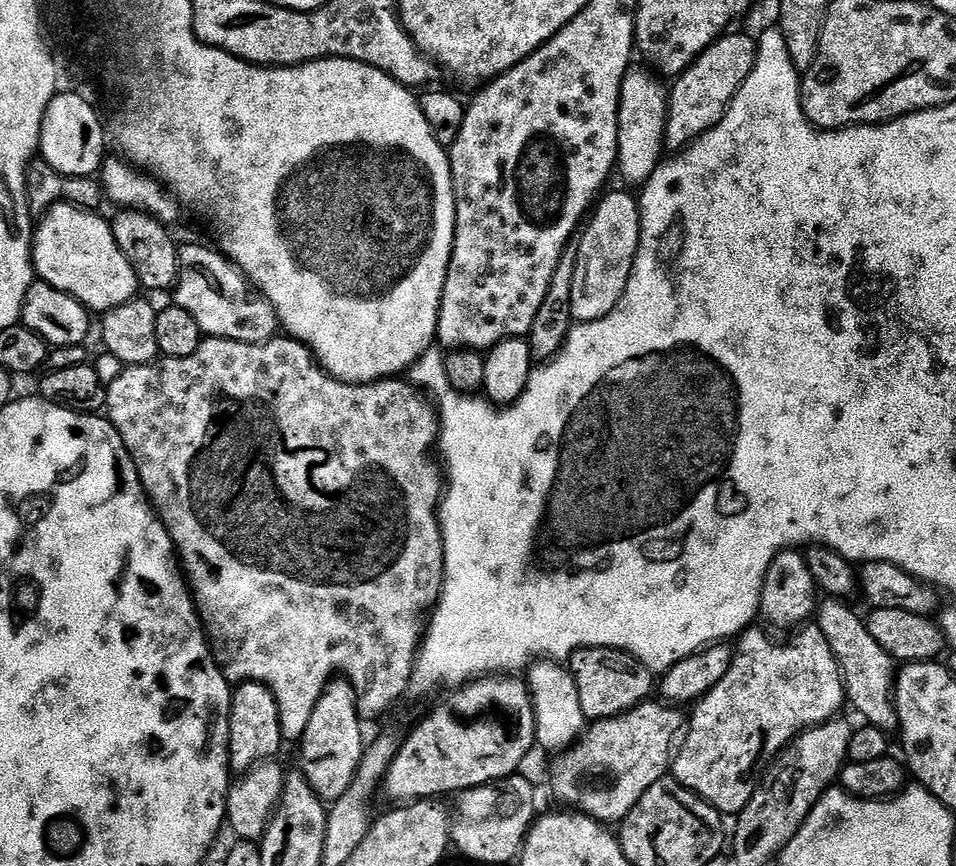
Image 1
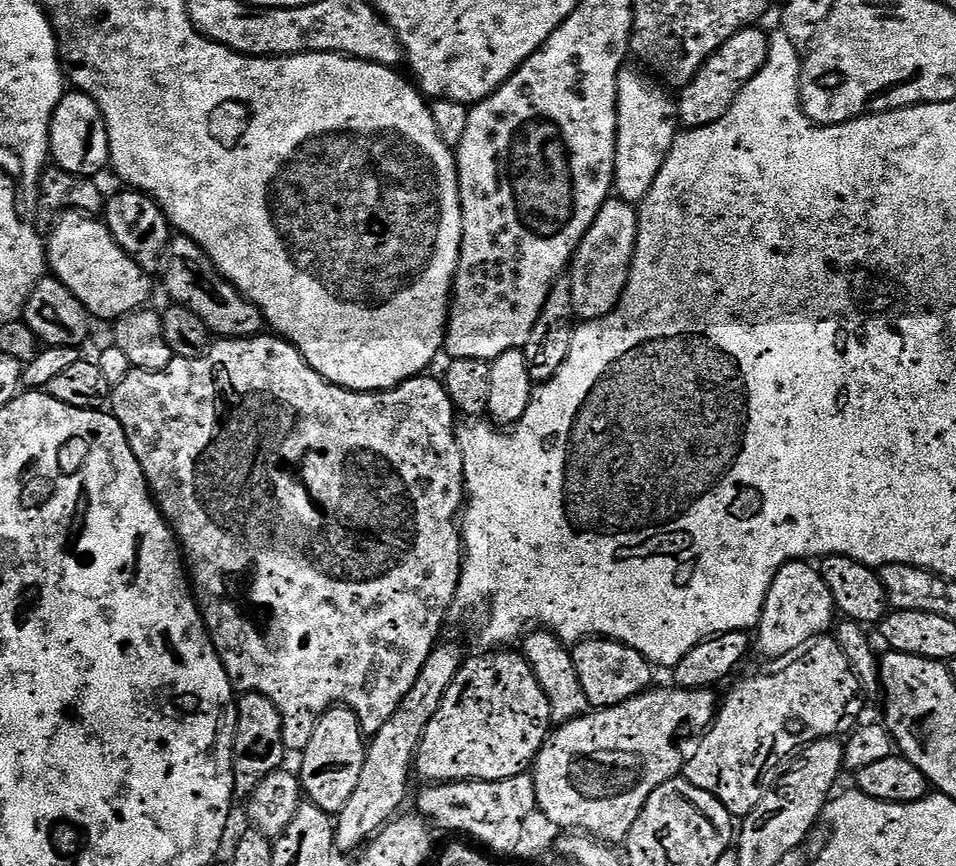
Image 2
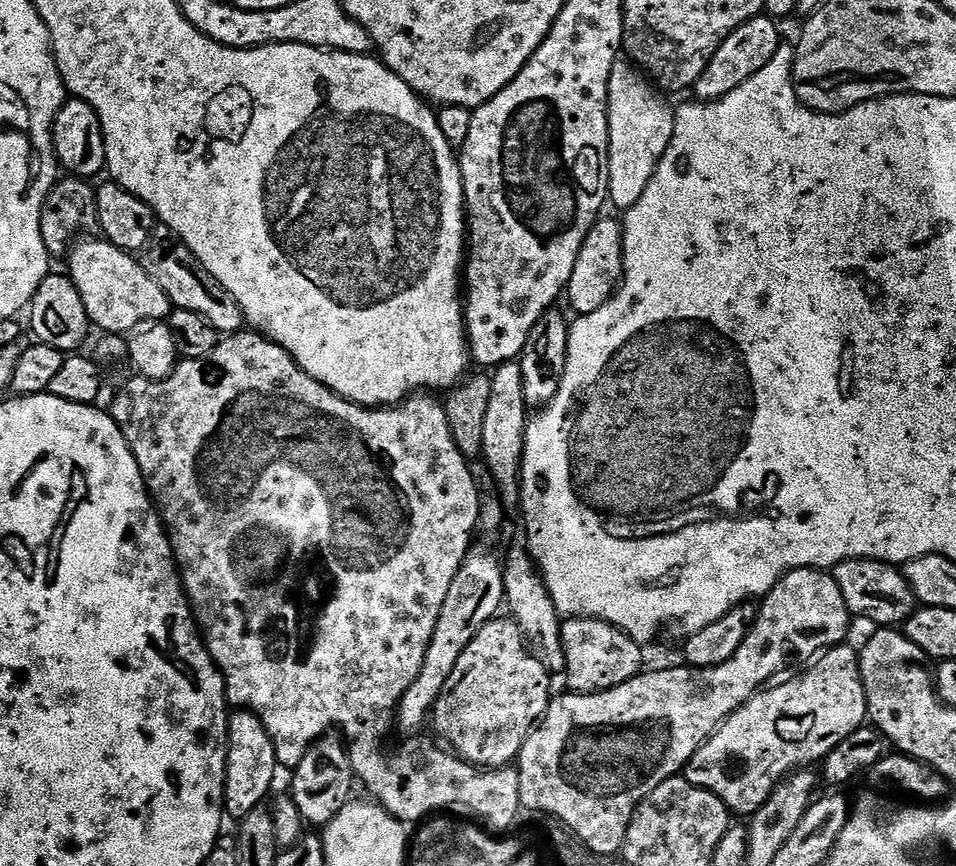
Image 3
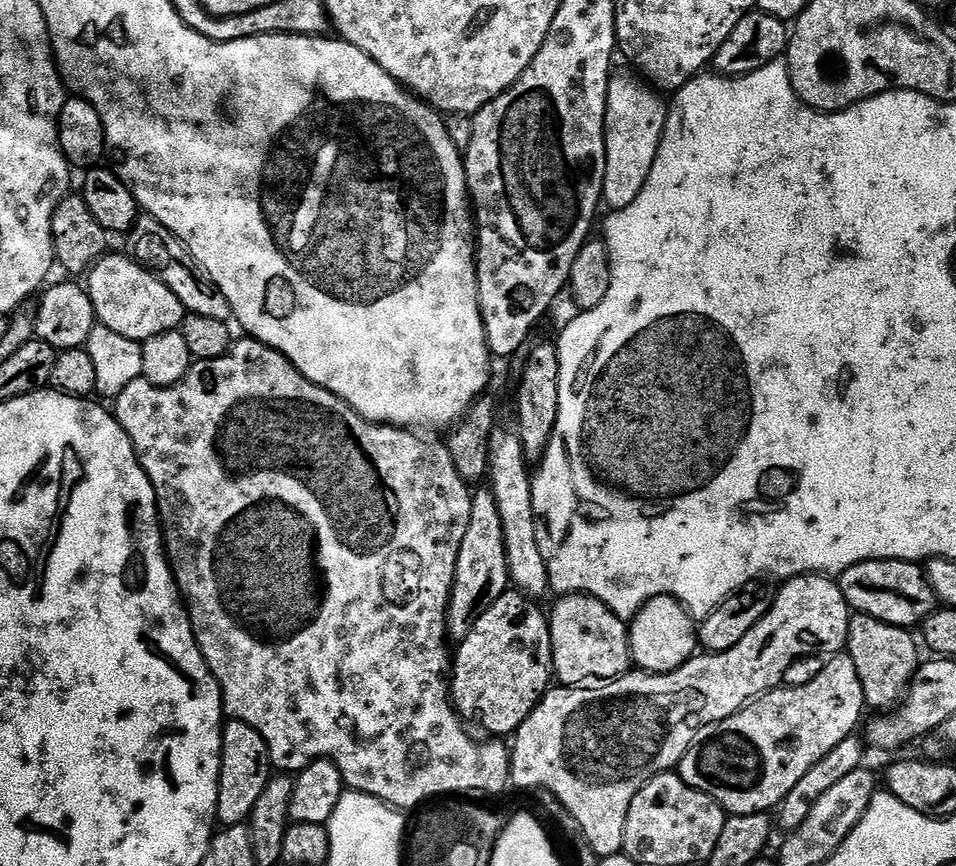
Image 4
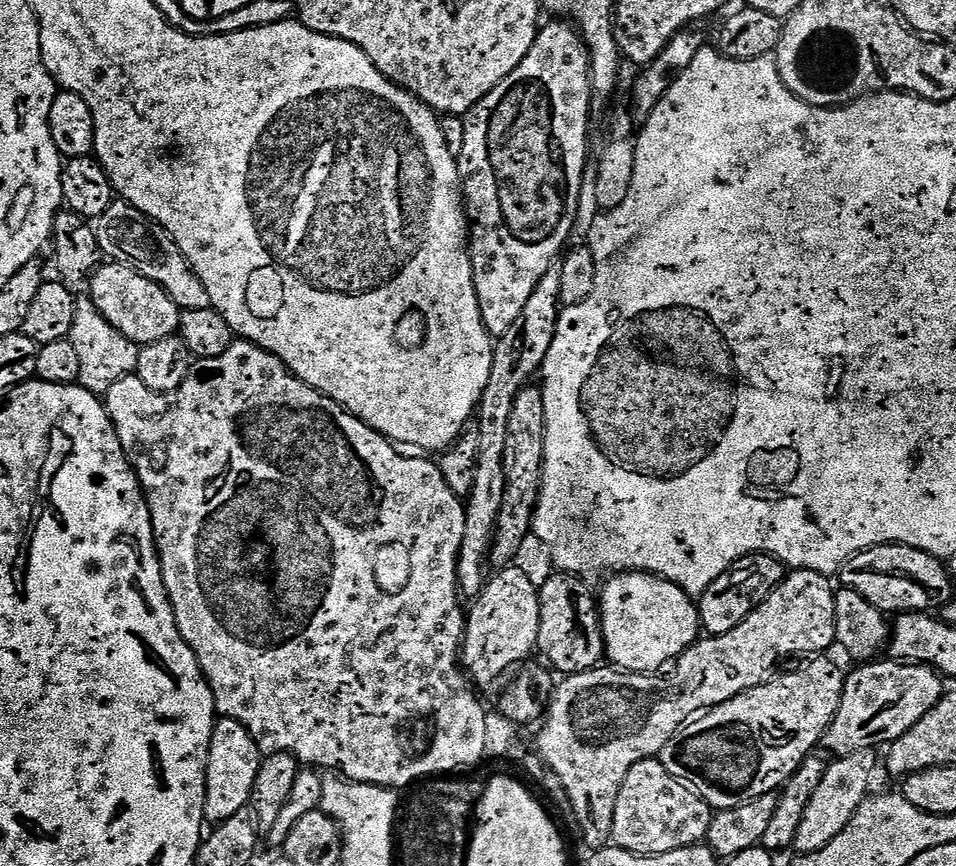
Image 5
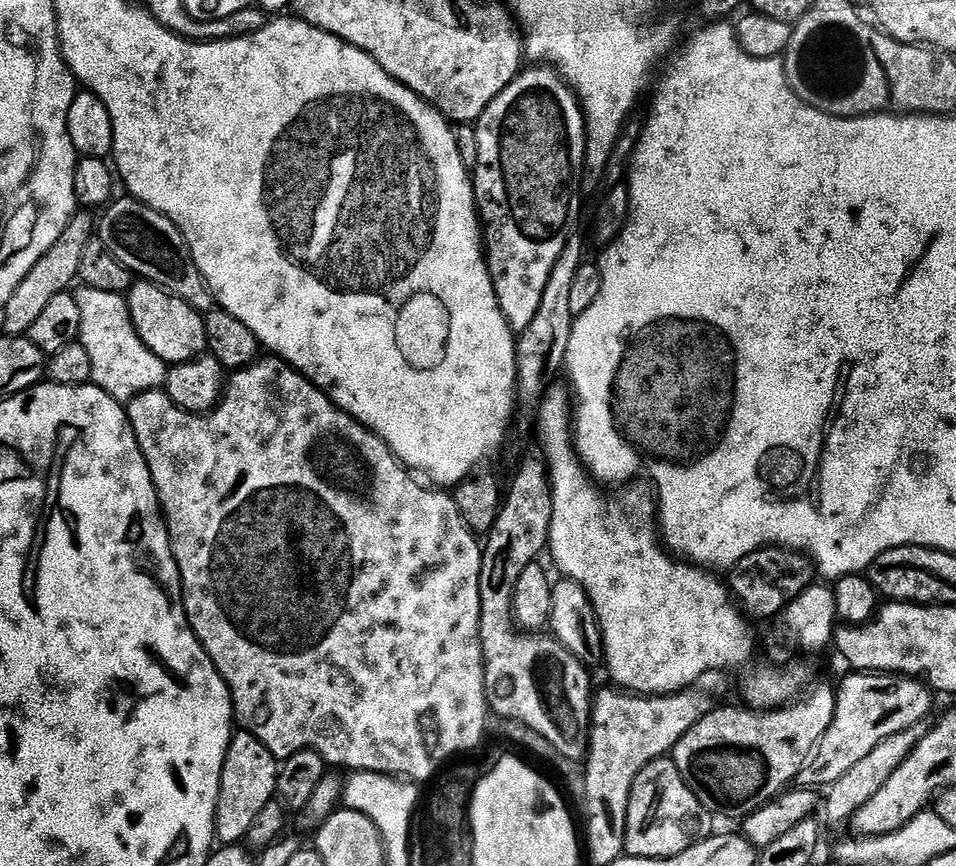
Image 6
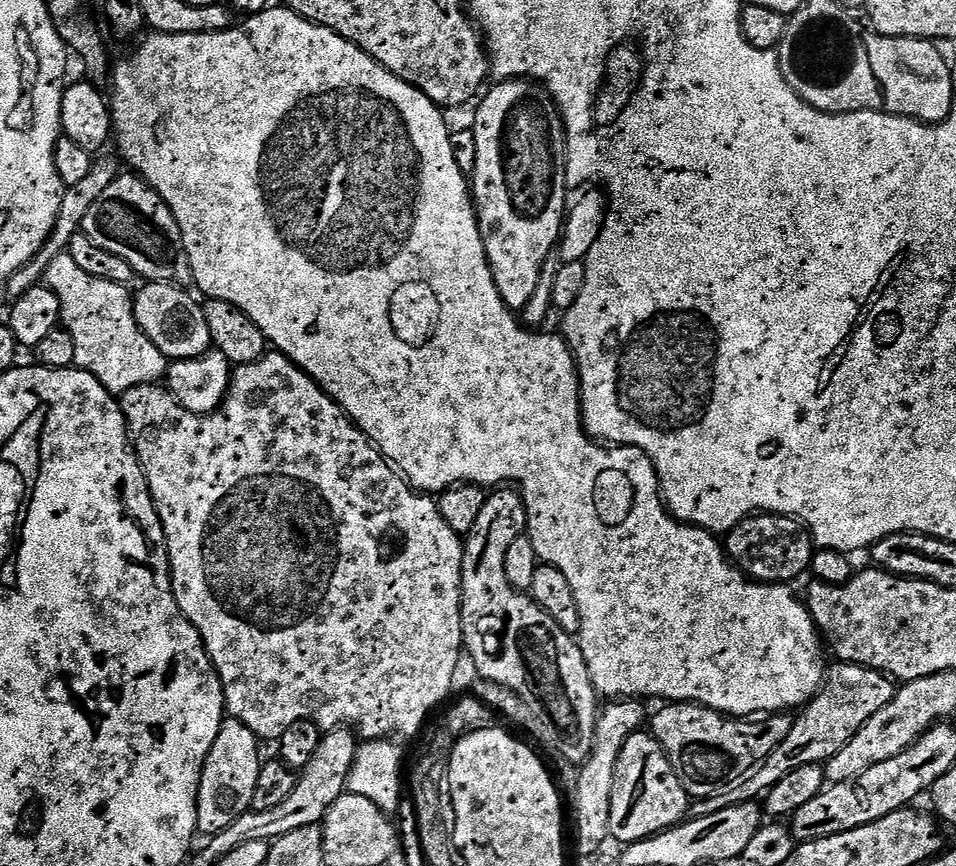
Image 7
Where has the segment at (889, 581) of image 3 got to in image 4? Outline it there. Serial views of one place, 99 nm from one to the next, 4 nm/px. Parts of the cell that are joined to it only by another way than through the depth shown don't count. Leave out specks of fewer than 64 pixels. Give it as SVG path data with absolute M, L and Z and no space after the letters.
M867 560L850 566L850 570L840 573L838 583L846 598L849 609L856 614L874 616L887 624L909 630L923 625L926 617L931 616L938 608L938 597L928 580L927 571L915 560Z

